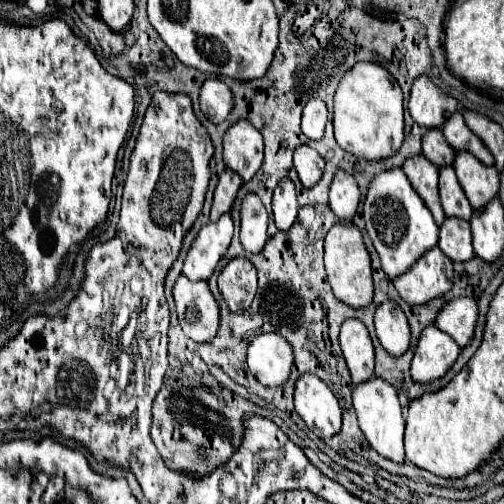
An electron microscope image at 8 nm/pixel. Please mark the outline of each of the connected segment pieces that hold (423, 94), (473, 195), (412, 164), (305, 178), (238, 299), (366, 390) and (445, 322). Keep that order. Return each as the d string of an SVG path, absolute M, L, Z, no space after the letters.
M421 75L409 95L409 113L413 121L425 129L441 127L455 111L459 103L435 87L425 75Z
M457 153L453 169L473 209L481 209L491 199L497 197L499 193L497 169L481 165L481 161L477 161L475 157L469 157L469 153Z
M421 155L421 157L413 157L413 159L405 161L403 171L405 171L411 187L417 191L417 195L425 201L425 205L433 213L435 223L441 225L445 221L445 213L443 213L443 207L439 201L439 187L437 187L439 169L433 163L429 163L425 159L425 155Z
M301 145L301 147L295 149L293 163L295 163L297 175L303 183L303 187L313 187L323 177L325 159L315 149L311 149L309 145Z
M235 257L219 275L219 289L233 311L249 309L257 291L257 273L249 259Z
M369 379L361 385L353 387L353 407L357 411L359 427L369 441L369 445L385 459L391 459L393 463L405 463L405 449L403 449L403 431L405 431L405 419L401 413L397 391L383 379Z
M463 297L445 305L445 311L441 311L441 317L437 317L437 327L451 335L459 347L467 347L473 339L477 317L477 299Z

